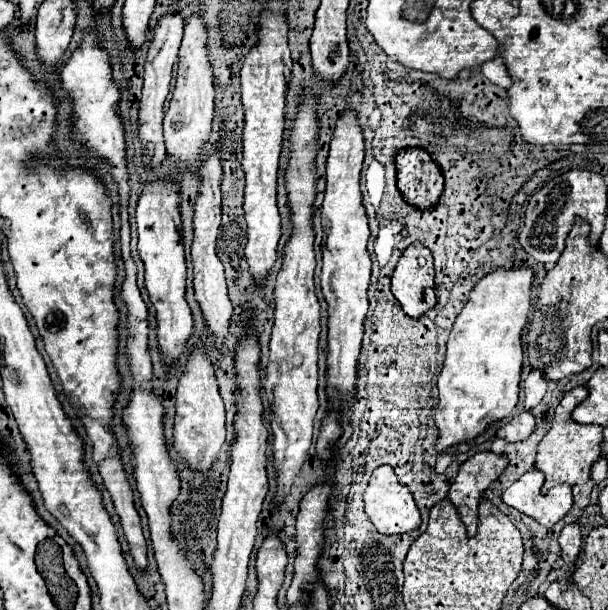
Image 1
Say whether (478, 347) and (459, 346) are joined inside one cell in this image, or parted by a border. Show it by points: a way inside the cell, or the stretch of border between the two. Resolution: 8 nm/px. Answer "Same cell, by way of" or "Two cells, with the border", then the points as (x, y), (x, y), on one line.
Same cell, by way of (468, 347)

